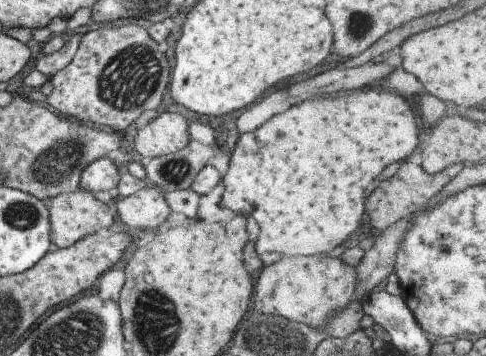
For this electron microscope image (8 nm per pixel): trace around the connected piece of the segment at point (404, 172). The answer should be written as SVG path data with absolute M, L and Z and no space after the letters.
M404 162L394 176L390 176L388 180L384 180L384 182L378 184L378 194L376 194L376 190L374 190L374 192L366 198L366 202L364 202L364 212L366 212L368 220L370 220L370 228L378 232L383 231L387 226L393 225L396 221L416 211L422 205L426 204L439 190L442 190L444 185L448 184L448 182L462 170L463 166L464 165L460 163L448 165L439 173L431 175L425 170L422 170L420 165Z

